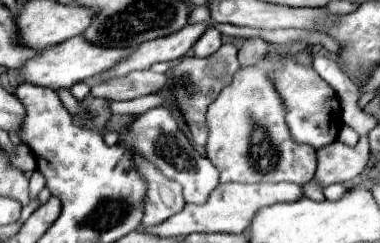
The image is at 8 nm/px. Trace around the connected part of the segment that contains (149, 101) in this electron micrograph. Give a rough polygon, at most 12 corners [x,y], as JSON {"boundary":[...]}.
{"boundary":[[160,95],[110,103],[114,115],[142,115],[162,103]]}

